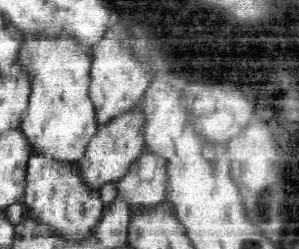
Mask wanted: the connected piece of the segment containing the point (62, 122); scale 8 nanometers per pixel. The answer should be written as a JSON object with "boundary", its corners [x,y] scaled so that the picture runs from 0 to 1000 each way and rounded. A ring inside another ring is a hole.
{"boundary":[[[87,149],[77,185],[60,209],[57,241],[94,273],[104,305],[104,369],[94,394],[90,442],[80,486],[67,510],[94,570],[124,618],[144,635],[201,643],[214,655],[254,655],[291,606],[304,554],[328,522],[321,454],[311,410],[298,390],[298,337],[304,325],[304,233],[281,193],[254,165],[214,157],[174,157],[174,149]]]}

